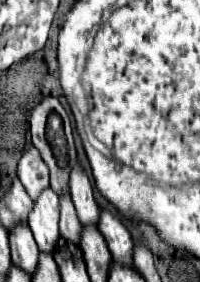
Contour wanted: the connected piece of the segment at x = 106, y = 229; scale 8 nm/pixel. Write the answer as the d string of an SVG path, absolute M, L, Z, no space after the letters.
M101 209L99 215L99 231L107 241L107 247L113 255L113 261L131 265L133 263L133 241L131 235L127 231L127 227L119 221L119 217L115 217L109 209Z

